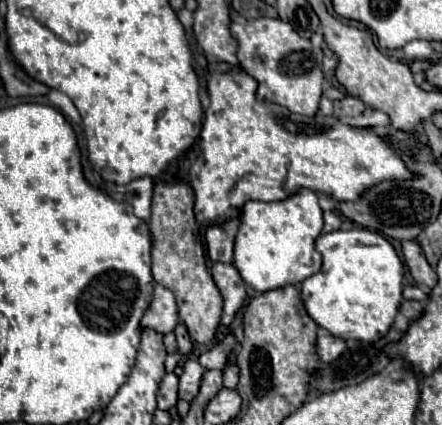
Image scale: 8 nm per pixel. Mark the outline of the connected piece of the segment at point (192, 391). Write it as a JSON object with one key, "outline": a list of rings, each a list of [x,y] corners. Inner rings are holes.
{"outline":[[[186,360],[180,376],[180,390],[178,390],[178,400],[190,402],[200,388],[200,378],[204,374],[204,368],[196,360]]]}

